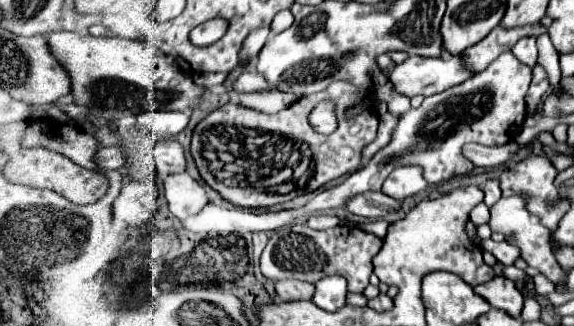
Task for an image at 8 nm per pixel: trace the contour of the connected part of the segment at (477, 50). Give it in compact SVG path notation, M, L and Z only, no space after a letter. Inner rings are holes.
M540 23L534 25L524 25L524 27L496 27L494 31L490 31L490 35L486 39L482 39L480 43L476 43L474 47L470 47L470 51L466 51L466 63L470 63L470 67L474 67L474 71L482 71L486 69L498 55L510 51L518 39L524 37L540 37L544 35L548 29Z

